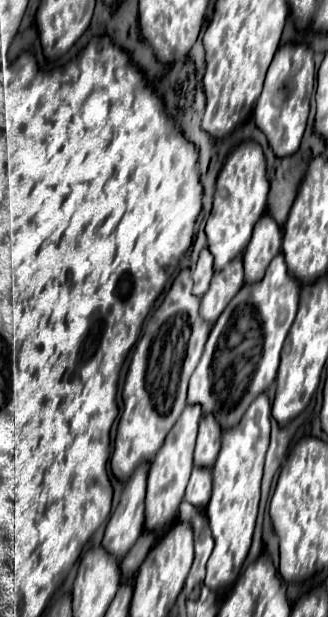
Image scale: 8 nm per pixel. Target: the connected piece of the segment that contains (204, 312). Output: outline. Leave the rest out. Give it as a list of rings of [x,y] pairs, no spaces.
[[[237,256],[235,260],[231,260],[231,264],[227,264],[227,268],[223,268],[223,272],[215,272],[211,280],[211,288],[201,298],[201,310],[199,310],[201,318],[215,324],[223,308],[243,286],[243,282],[245,282],[243,262],[241,262],[241,256]]]

